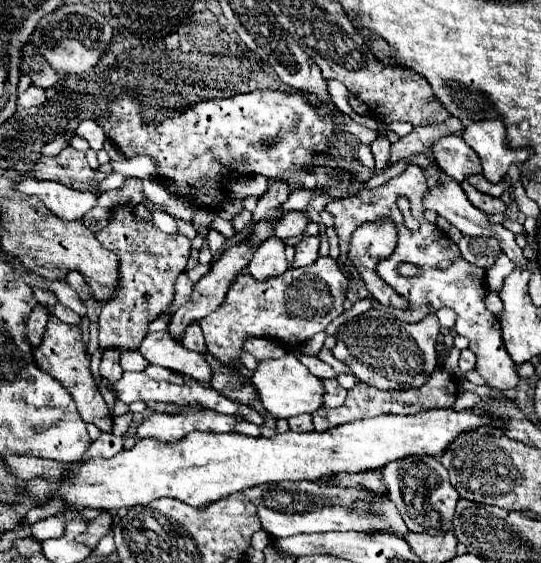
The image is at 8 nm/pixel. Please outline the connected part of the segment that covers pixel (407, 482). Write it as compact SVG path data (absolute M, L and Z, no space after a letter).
M407 456L405 460L393 460L393 464L383 468L383 480L389 488L389 498L397 504L397 510L401 512L401 518L411 532L425 532L435 536L451 528L459 494L451 486L447 470L435 456Z

